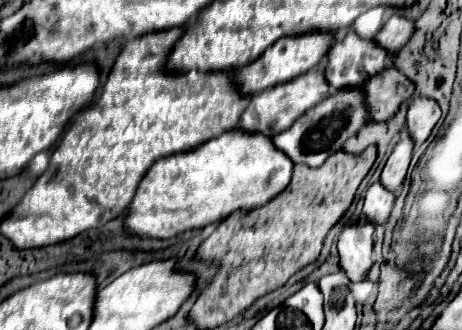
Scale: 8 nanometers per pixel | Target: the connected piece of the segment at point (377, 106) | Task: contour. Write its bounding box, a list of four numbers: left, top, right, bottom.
[364,68,414,122]

